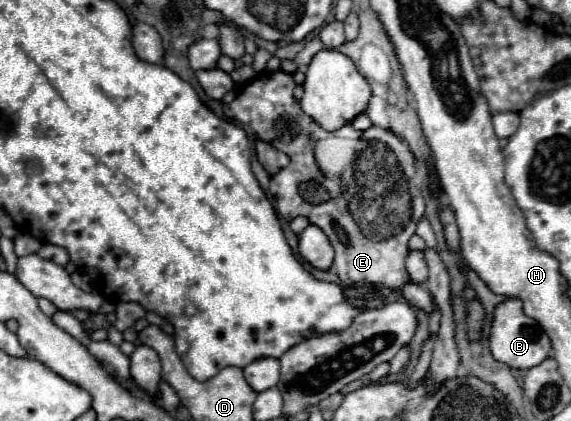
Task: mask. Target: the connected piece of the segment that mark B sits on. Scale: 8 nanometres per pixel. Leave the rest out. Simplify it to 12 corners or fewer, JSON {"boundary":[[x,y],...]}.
{"boundary":[[509,298],[495,308],[489,344],[515,370],[541,364],[547,334]]}

